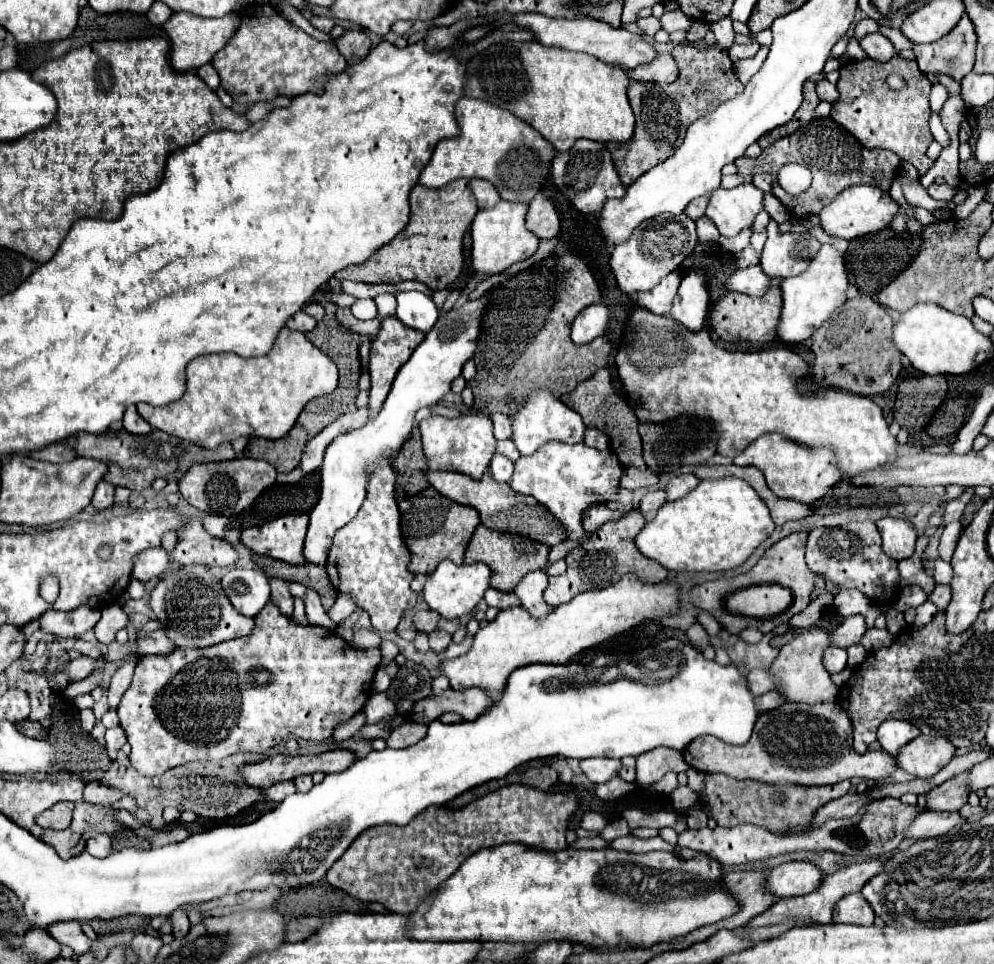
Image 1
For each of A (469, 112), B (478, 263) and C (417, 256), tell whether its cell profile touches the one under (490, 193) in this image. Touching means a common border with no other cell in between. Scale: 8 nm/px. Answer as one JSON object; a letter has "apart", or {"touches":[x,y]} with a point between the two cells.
{"A":{"touches":[490,182]},"B":{"touches":[490,207]},"C":{"touches":[473,195]}}

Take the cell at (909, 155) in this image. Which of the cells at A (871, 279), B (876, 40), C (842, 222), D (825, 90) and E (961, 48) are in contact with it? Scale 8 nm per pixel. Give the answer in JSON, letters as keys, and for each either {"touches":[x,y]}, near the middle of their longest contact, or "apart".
{"A":"apart","B":{"touches":[880,61]},"C":"apart","D":{"touches":[838,93]},"E":{"touches":[919,66]}}

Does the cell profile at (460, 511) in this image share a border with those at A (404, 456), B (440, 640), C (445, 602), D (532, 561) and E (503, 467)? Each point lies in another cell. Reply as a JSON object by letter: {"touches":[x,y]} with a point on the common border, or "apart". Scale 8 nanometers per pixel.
{"A":{"touches":[415,494]},"B":"apart","C":{"touches":[442,561]},"D":{"touches":[469,542]},"E":"apart"}

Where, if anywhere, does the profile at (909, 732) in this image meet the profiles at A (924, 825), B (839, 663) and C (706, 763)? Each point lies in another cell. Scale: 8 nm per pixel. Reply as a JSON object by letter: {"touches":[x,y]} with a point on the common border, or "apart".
{"A":"apart","B":"apart","C":{"touches":[887,752]}}

